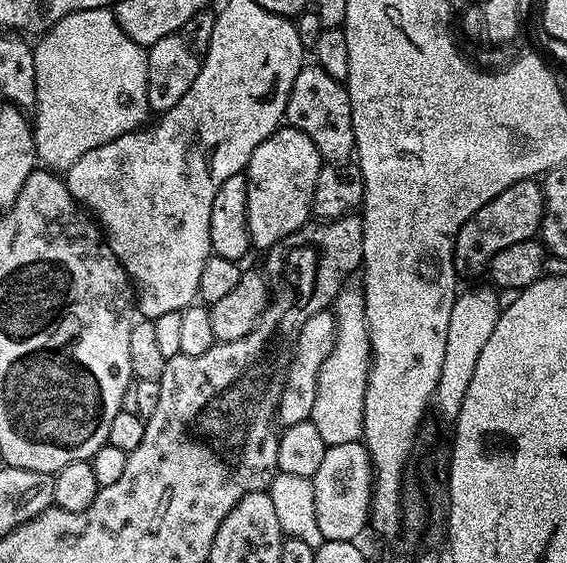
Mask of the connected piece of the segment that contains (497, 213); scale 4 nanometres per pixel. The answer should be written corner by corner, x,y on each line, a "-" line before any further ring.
527,178
518,184
510,184
506,192
498,192
498,196
482,204
482,208
478,208
478,212
474,212
474,216
461,225
456,234
454,268
457,275
461,279
483,275
490,260
494,260
502,248
510,248
510,244
518,244
527,238
536,238
543,215
544,188
539,181

